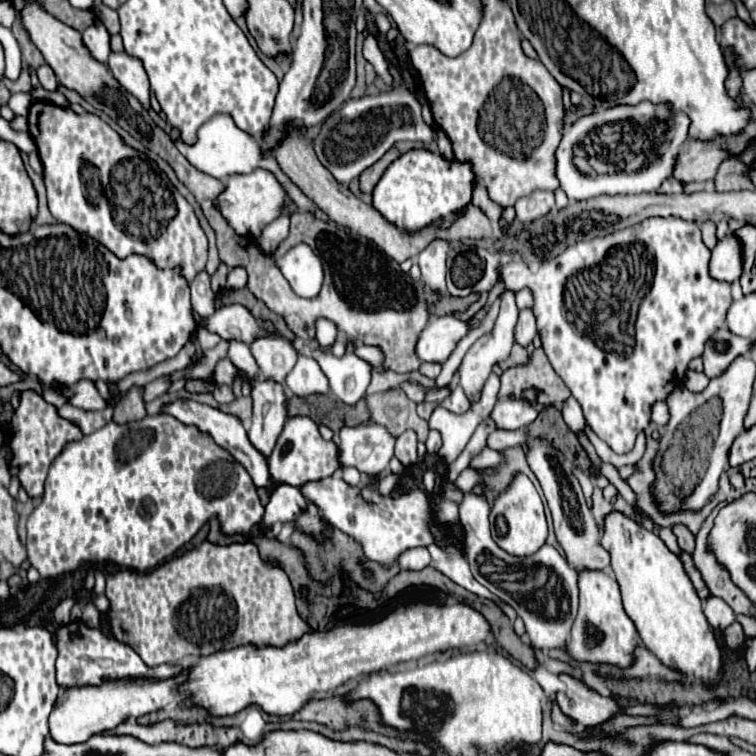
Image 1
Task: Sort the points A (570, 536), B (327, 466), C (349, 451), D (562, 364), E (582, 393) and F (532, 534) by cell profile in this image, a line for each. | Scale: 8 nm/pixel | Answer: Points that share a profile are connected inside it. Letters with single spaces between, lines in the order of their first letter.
A
B
C
D E
F

